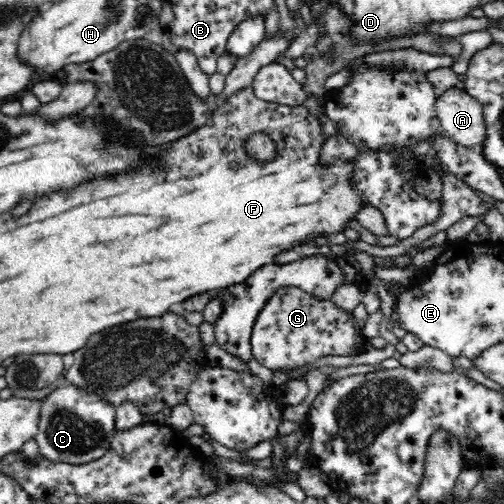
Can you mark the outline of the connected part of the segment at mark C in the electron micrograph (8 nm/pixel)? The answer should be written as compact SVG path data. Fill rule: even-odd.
M68 384L42 400L35 441L42 457L50 461L80 465L105 456L116 431L114 405L94 392Z

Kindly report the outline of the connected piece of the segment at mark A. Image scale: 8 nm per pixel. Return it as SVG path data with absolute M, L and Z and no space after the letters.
M451 88L438 95L435 111L442 134L460 146L483 150L486 122L482 105L474 97L464 89Z

